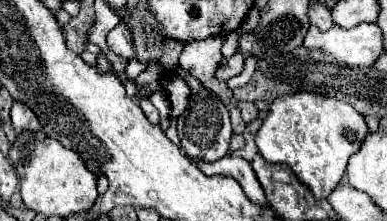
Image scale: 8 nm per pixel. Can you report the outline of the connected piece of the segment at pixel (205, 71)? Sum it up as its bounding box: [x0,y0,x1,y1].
[180,36,232,104]

